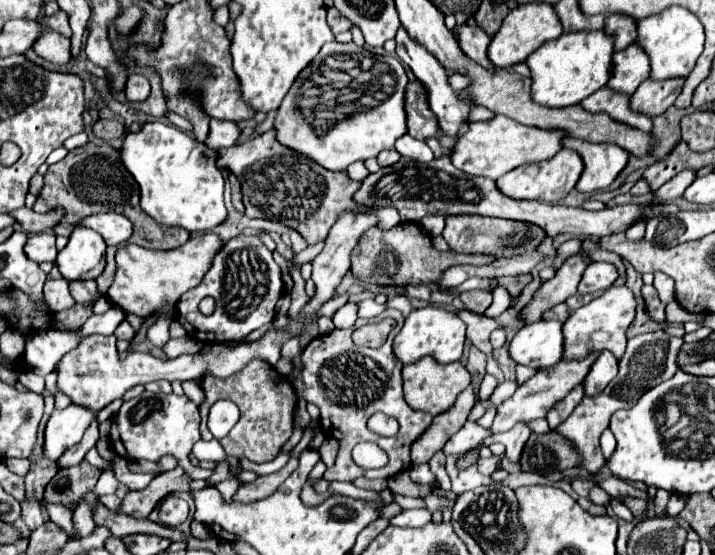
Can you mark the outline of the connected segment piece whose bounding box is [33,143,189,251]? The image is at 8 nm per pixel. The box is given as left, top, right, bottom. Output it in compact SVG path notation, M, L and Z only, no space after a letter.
M87 143L85 147L69 151L69 155L63 161L49 167L45 175L45 185L33 205L33 211L47 213L53 207L65 209L63 221L55 227L55 233L65 235L65 237L71 235L71 231L81 219L95 213L103 213L103 211L115 211L131 219L135 229L129 243L135 243L139 247L147 247L155 251L169 251L173 247L183 245L189 239L189 233L185 229L159 225L155 219L143 213L143 209L139 207L139 185L135 183L133 175L125 169L121 161L121 153L107 143L103 145Z

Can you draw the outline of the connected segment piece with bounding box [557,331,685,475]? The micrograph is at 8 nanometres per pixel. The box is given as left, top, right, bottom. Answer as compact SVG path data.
M665 331L643 333L643 335L637 335L637 337L629 339L627 351L625 351L625 355L623 355L623 359L619 363L617 377L599 395L583 397L583 401L573 409L569 419L563 425L559 425L557 431L563 437L567 437L573 443L577 443L577 449L583 455L583 467L589 473L595 475L605 465L605 457L603 457L601 447L599 447L599 437L609 427L611 415L615 411L619 411L619 409L631 409L645 391L649 391L651 387L671 379L675 375L675 371L679 369L677 355L679 355L679 349L683 347L683 343L685 341L681 337L671 337Z

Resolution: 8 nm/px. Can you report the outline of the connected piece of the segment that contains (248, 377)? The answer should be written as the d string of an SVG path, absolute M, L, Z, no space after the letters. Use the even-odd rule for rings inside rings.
M249 361L249 365L245 365L239 373L233 373L227 379L203 375L201 389L205 393L205 399L199 405L200 416L203 419L199 428L202 439L206 441L212 439L212 434L207 427L211 405L219 399L229 399L239 407L241 417L237 425L229 431L229 435L219 441L225 453L235 459L245 457L253 463L273 461L281 453L281 447L287 443L287 439L293 433L293 413L297 405L297 391L287 377L275 373L275 369L263 361Z

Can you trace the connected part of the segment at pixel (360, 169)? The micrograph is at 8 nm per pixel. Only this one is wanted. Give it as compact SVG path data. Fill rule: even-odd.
M359 161L359 163L353 163L353 165L347 169L347 173L349 173L351 179L363 181L363 179L369 175L369 169L363 165L363 161Z

